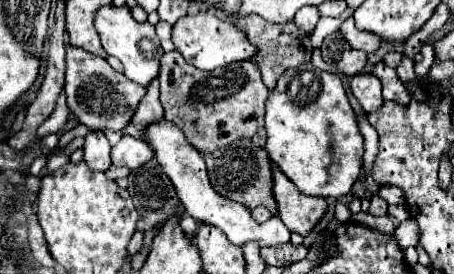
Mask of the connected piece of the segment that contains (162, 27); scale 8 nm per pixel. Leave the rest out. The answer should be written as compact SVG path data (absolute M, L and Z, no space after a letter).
M160 21L156 26L156 34L160 39L160 44L165 52L175 50L175 45L171 39L172 25L167 22Z

